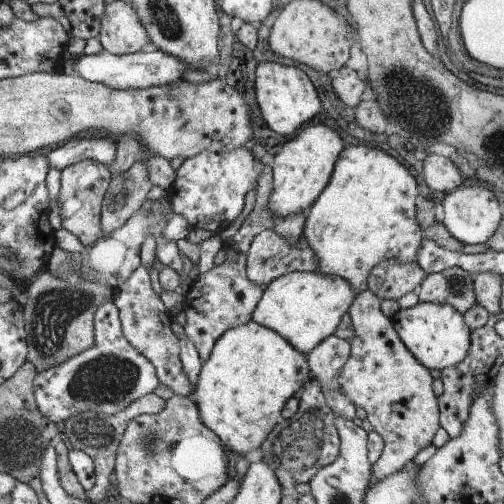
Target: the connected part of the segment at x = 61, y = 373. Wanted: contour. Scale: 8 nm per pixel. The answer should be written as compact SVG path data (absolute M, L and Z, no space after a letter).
M112 300L100 305L95 311L94 328L95 344L88 351L35 377L34 391L38 409L57 427L78 414L94 412L116 415L141 397L154 393L160 384L154 364L131 346L125 337L122 315Z

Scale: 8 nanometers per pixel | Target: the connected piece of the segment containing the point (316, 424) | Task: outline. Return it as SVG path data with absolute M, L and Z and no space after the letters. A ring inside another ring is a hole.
M313 378L300 393L299 408L290 419L280 418L272 434L265 441L263 459L273 465L278 472L281 485L296 487L301 483L309 483L324 466L332 465L341 450L341 439L336 426L336 417L323 395L322 384Z

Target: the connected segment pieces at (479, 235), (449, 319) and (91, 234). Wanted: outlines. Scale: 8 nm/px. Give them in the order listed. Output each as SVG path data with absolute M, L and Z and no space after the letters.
M461 186L452 193L448 193L441 203L444 207L444 227L463 245L486 243L500 226L502 214L498 206L497 192L492 187L484 186Z
M419 302L407 310L396 312L399 335L408 351L429 370L444 371L463 362L471 350L471 329L464 323L462 314L454 307L437 303Z
M84 160L62 170L62 188L57 204L61 228L74 234L86 248L104 238L101 228L101 205L110 187L110 172L104 163Z

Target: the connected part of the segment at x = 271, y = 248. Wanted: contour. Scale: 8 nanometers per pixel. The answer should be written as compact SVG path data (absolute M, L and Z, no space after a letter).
M264 230L247 253L247 275L251 282L268 286L293 271L317 271L317 259L303 238L288 243L274 230Z

